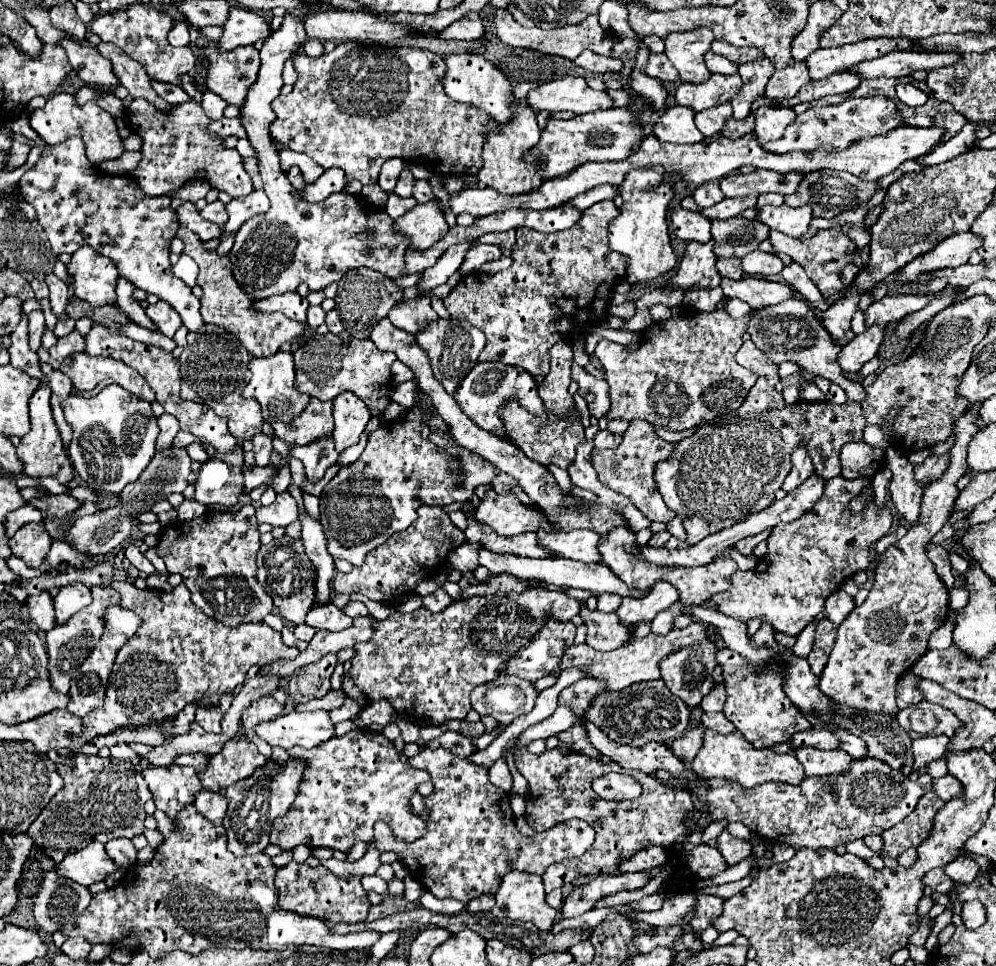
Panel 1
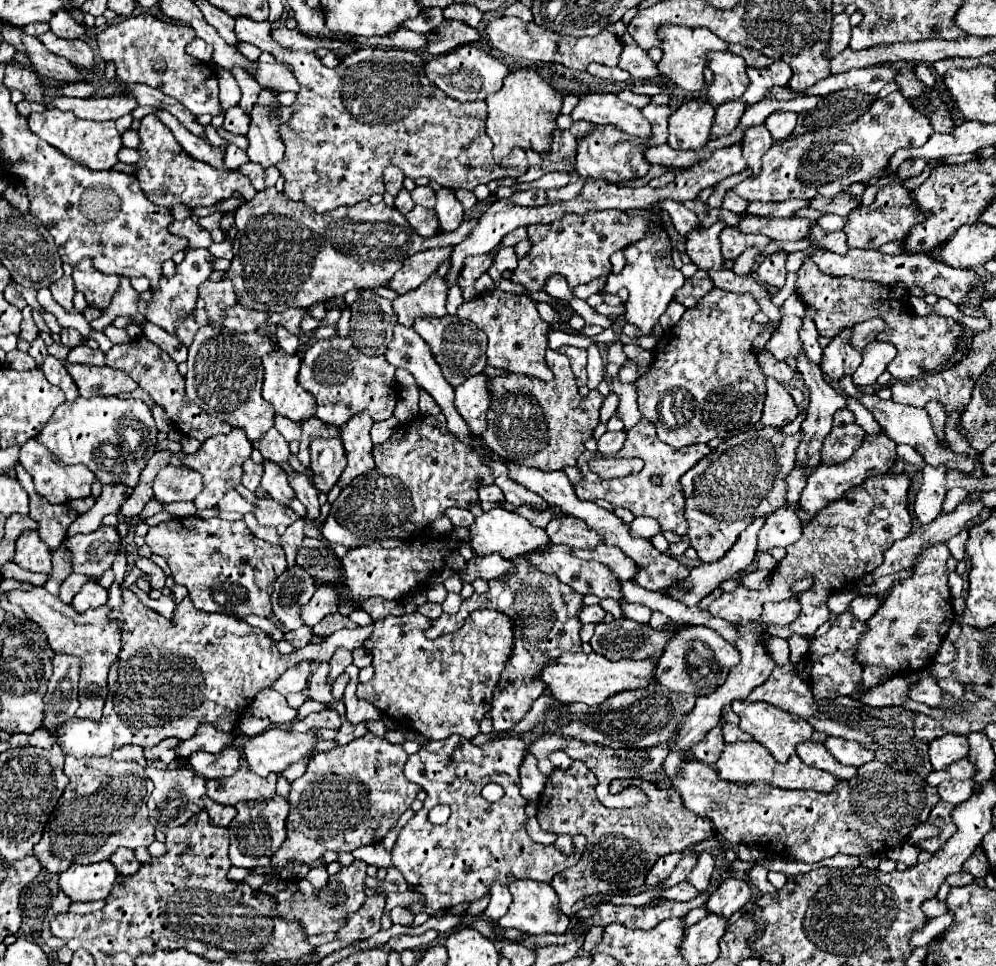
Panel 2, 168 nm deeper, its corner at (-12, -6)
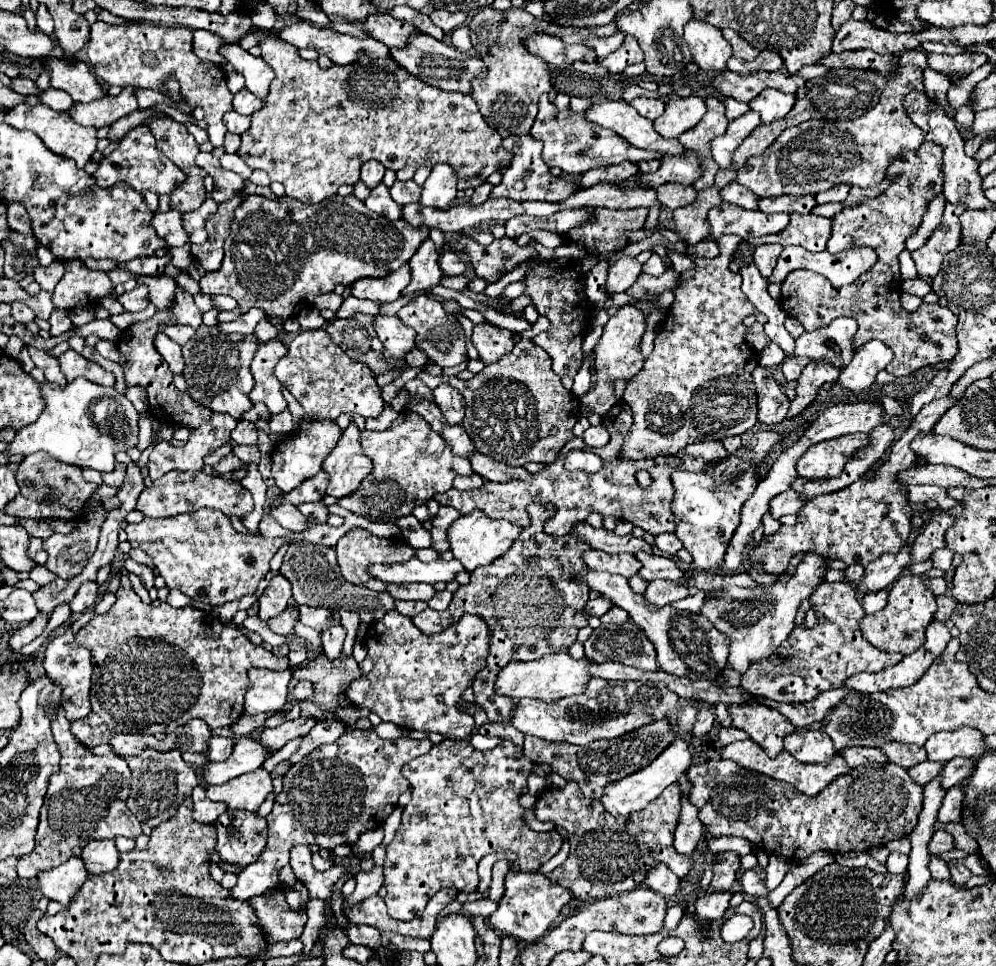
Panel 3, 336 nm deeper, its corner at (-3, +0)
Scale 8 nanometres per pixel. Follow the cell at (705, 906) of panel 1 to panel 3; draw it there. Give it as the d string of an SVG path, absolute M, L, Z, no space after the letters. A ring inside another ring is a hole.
M736 852L718 854L718 862L714 866L714 878L710 882L714 892L730 892L736 880L736 872L740 868L740 856Z

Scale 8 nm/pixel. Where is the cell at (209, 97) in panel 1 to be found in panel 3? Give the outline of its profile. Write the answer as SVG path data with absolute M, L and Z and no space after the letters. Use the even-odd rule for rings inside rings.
M232 110L232 112L226 112L224 124L226 124L228 132L242 134L242 132L246 132L246 128L250 128L250 116L242 116L242 114Z

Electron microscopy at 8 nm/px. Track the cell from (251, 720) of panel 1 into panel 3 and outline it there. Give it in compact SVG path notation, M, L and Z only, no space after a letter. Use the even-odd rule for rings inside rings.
M250 668L248 678L252 686L244 696L244 712L258 714L258 712L272 712L282 710L286 704L288 682L292 678L292 670L258 670Z

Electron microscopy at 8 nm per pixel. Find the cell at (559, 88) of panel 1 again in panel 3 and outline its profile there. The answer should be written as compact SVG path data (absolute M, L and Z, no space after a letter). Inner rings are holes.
M610 98L596 100L590 104L590 108L584 112L584 116L588 122L614 130L618 136L622 136L636 148L656 150L666 156L684 154L684 146L678 140L658 136L652 128L652 122L646 120L644 116L640 116L624 100L610 100Z

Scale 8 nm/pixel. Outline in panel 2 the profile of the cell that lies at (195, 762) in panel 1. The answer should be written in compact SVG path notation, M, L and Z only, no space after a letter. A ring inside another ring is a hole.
M225 746L219 754L195 752L189 758L189 766L207 780L217 780L235 774L239 770L239 762L241 752L235 746Z

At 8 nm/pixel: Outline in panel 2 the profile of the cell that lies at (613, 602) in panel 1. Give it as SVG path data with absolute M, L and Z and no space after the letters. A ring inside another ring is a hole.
M625 604L625 606L623 606L623 612L625 612L627 618L637 620L637 622L641 622L641 624L647 624L649 618L651 618L651 608L647 608L647 606L643 606L643 604Z

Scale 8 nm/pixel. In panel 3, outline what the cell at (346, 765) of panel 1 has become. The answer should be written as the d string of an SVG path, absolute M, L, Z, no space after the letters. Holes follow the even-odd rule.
M348 730L334 744L318 746L300 762L292 764L288 774L284 776L282 792L276 796L276 804L272 812L266 816L268 820L268 842L262 850L262 856L244 868L238 874L238 884L230 890L234 898L248 900L252 896L264 894L278 886L278 872L290 862L290 850L296 844L318 844L320 848L332 850L338 844L356 844L360 834L380 828L384 820L398 806L398 796L408 790L408 780L400 774L402 766L416 756L426 754L432 748L430 740L414 740L408 736L396 740L382 740L374 730Z

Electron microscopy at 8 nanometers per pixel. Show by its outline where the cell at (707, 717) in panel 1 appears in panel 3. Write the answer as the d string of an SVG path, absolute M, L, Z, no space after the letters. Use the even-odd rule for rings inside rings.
M720 726L718 728L720 744L730 744L730 742L736 742L736 740L746 740L746 738L748 738L748 734L744 730L740 730L740 728L734 728L734 726L728 726L728 728Z

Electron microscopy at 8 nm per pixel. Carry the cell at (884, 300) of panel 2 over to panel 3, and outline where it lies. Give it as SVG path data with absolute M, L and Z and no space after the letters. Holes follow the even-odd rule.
M922 142L920 148L902 150L900 154L902 156L892 160L890 168L886 170L886 174L890 178L894 176L894 180L884 190L884 194L880 194L876 198L868 198L858 206L846 206L832 218L832 236L828 240L828 250L830 252L842 252L842 250L854 248L854 246L870 246L878 252L878 264L868 274L860 276L854 284L844 286L840 290L834 288L830 284L830 280L826 280L824 276L810 274L808 270L794 270L782 282L780 304L782 304L784 312L788 316L794 316L796 320L800 320L806 330L824 328L834 318L840 318L840 316L856 318L858 332L854 336L854 346L858 348L872 338L882 340L894 352L892 368L888 368L888 372L894 374L894 376L908 376L922 366L938 364L938 362L950 362L958 354L958 344L956 344L956 316L954 316L954 312L950 312L948 308L942 308L940 304L922 304L916 312L908 312L900 304L902 288L900 288L900 278L898 278L900 276L898 274L900 272L898 254L906 248L906 238L912 236L918 230L920 220L926 214L928 202L934 200L938 194L942 194L942 148L938 148L938 144L934 144L934 142Z

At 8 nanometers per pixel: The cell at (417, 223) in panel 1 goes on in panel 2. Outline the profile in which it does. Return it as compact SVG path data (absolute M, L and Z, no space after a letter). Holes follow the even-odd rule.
M441 188L437 192L437 204L435 204L435 212L439 218L439 224L443 228L443 232L451 232L457 230L459 224L463 222L463 206L457 200L455 192Z

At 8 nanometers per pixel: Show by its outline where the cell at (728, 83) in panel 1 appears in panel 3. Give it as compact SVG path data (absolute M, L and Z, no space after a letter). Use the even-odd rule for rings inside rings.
M698 18L684 28L684 40L690 46L694 62L708 74L720 76L726 72L726 62L734 56L722 32Z

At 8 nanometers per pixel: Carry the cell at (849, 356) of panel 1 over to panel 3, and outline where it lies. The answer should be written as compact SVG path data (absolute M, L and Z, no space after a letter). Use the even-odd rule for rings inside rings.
M870 340L858 348L852 362L842 370L838 382L852 392L870 388L874 384L878 370L886 368L890 360L892 360L890 348L880 340Z

